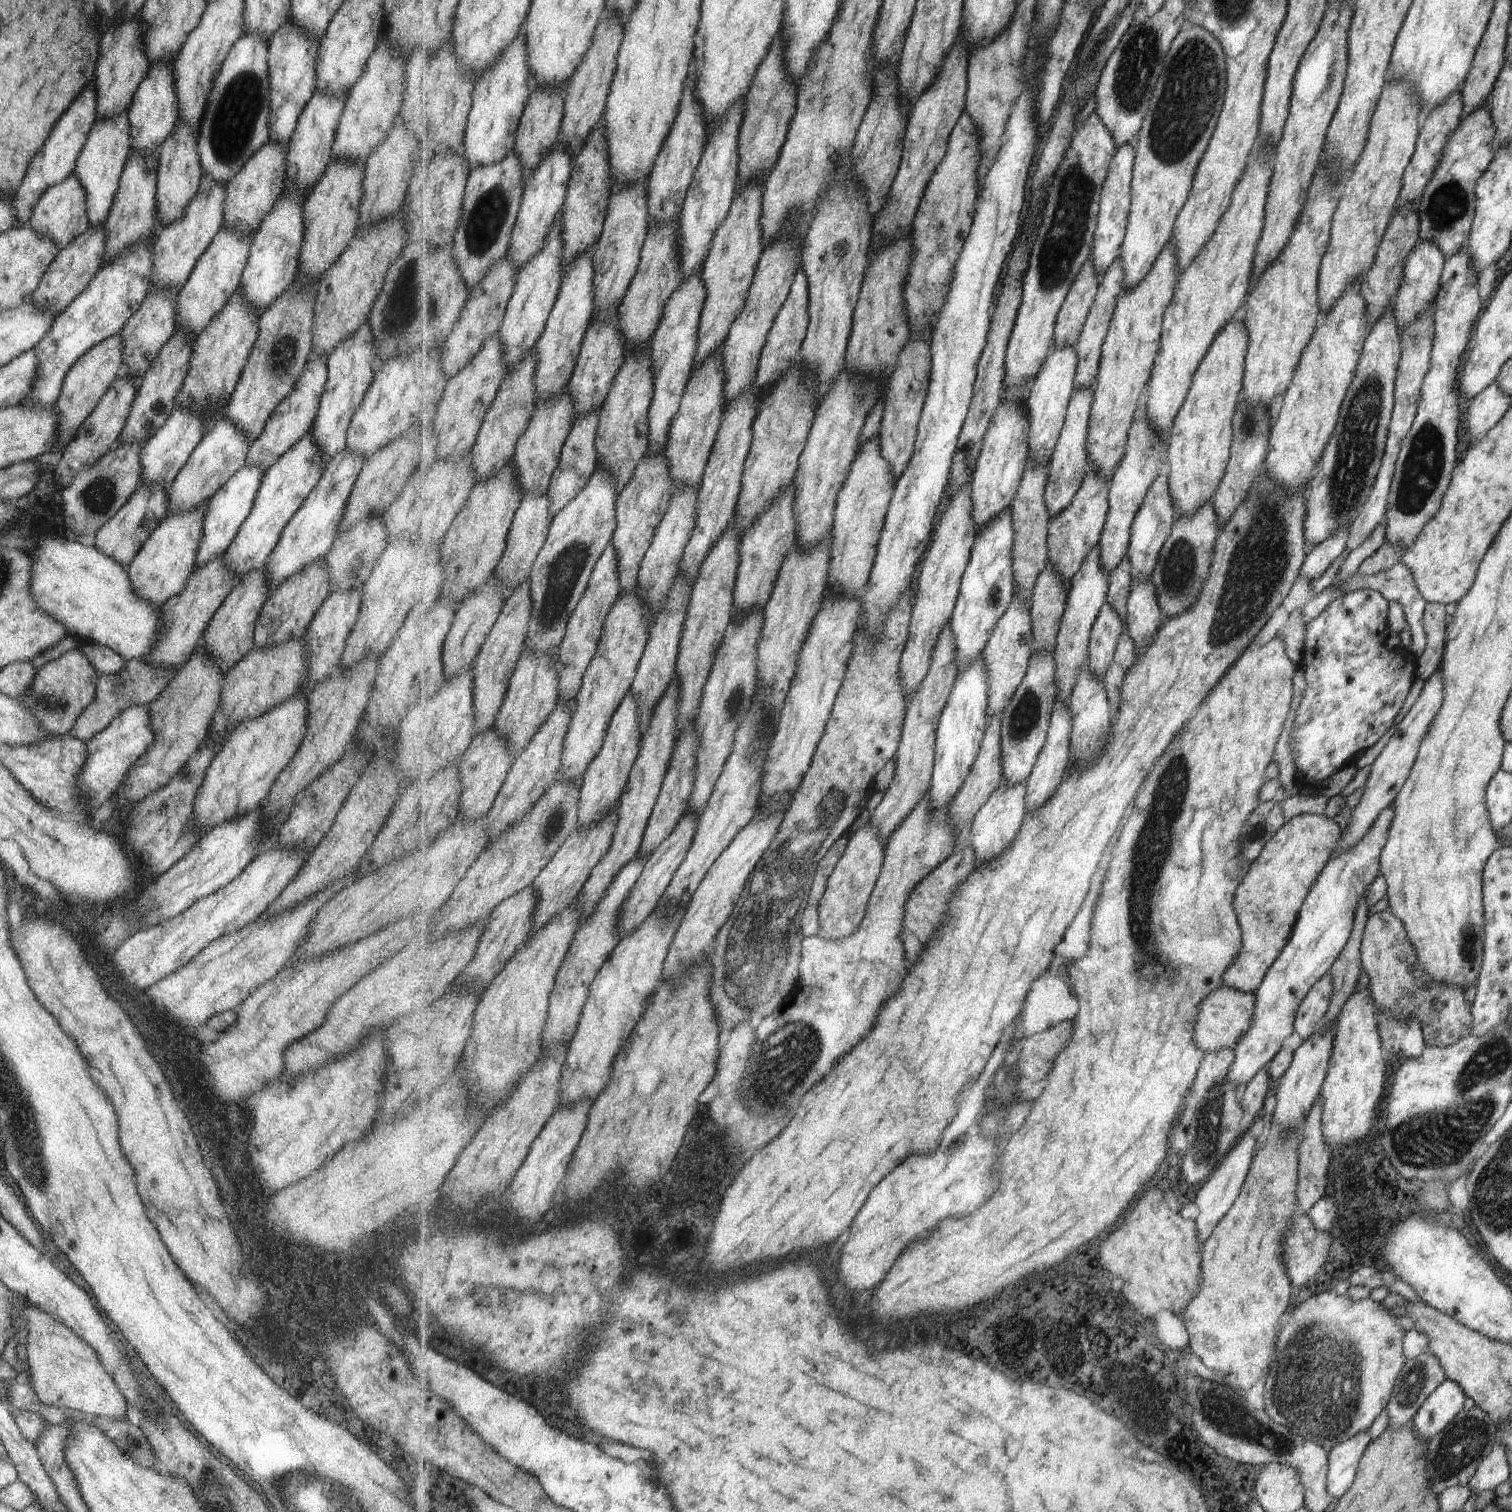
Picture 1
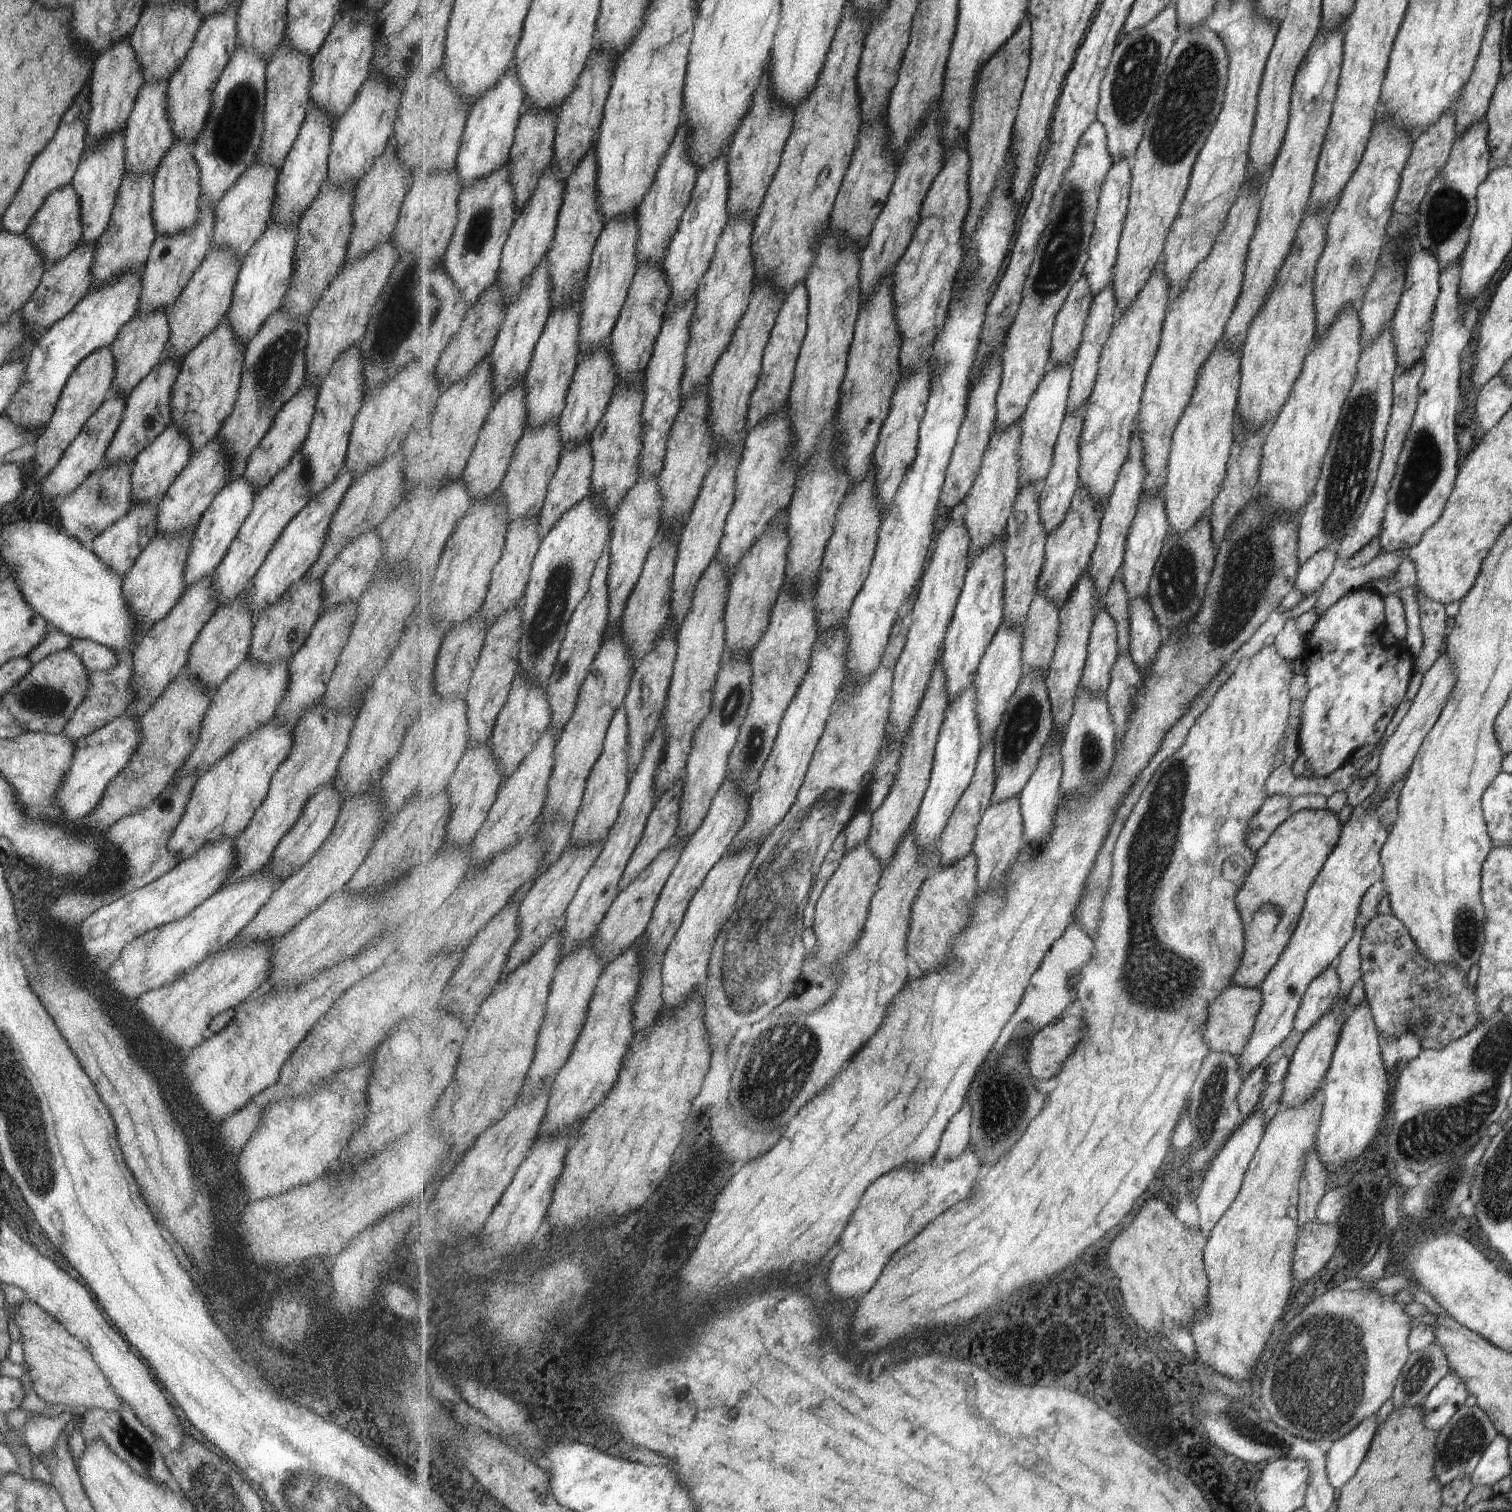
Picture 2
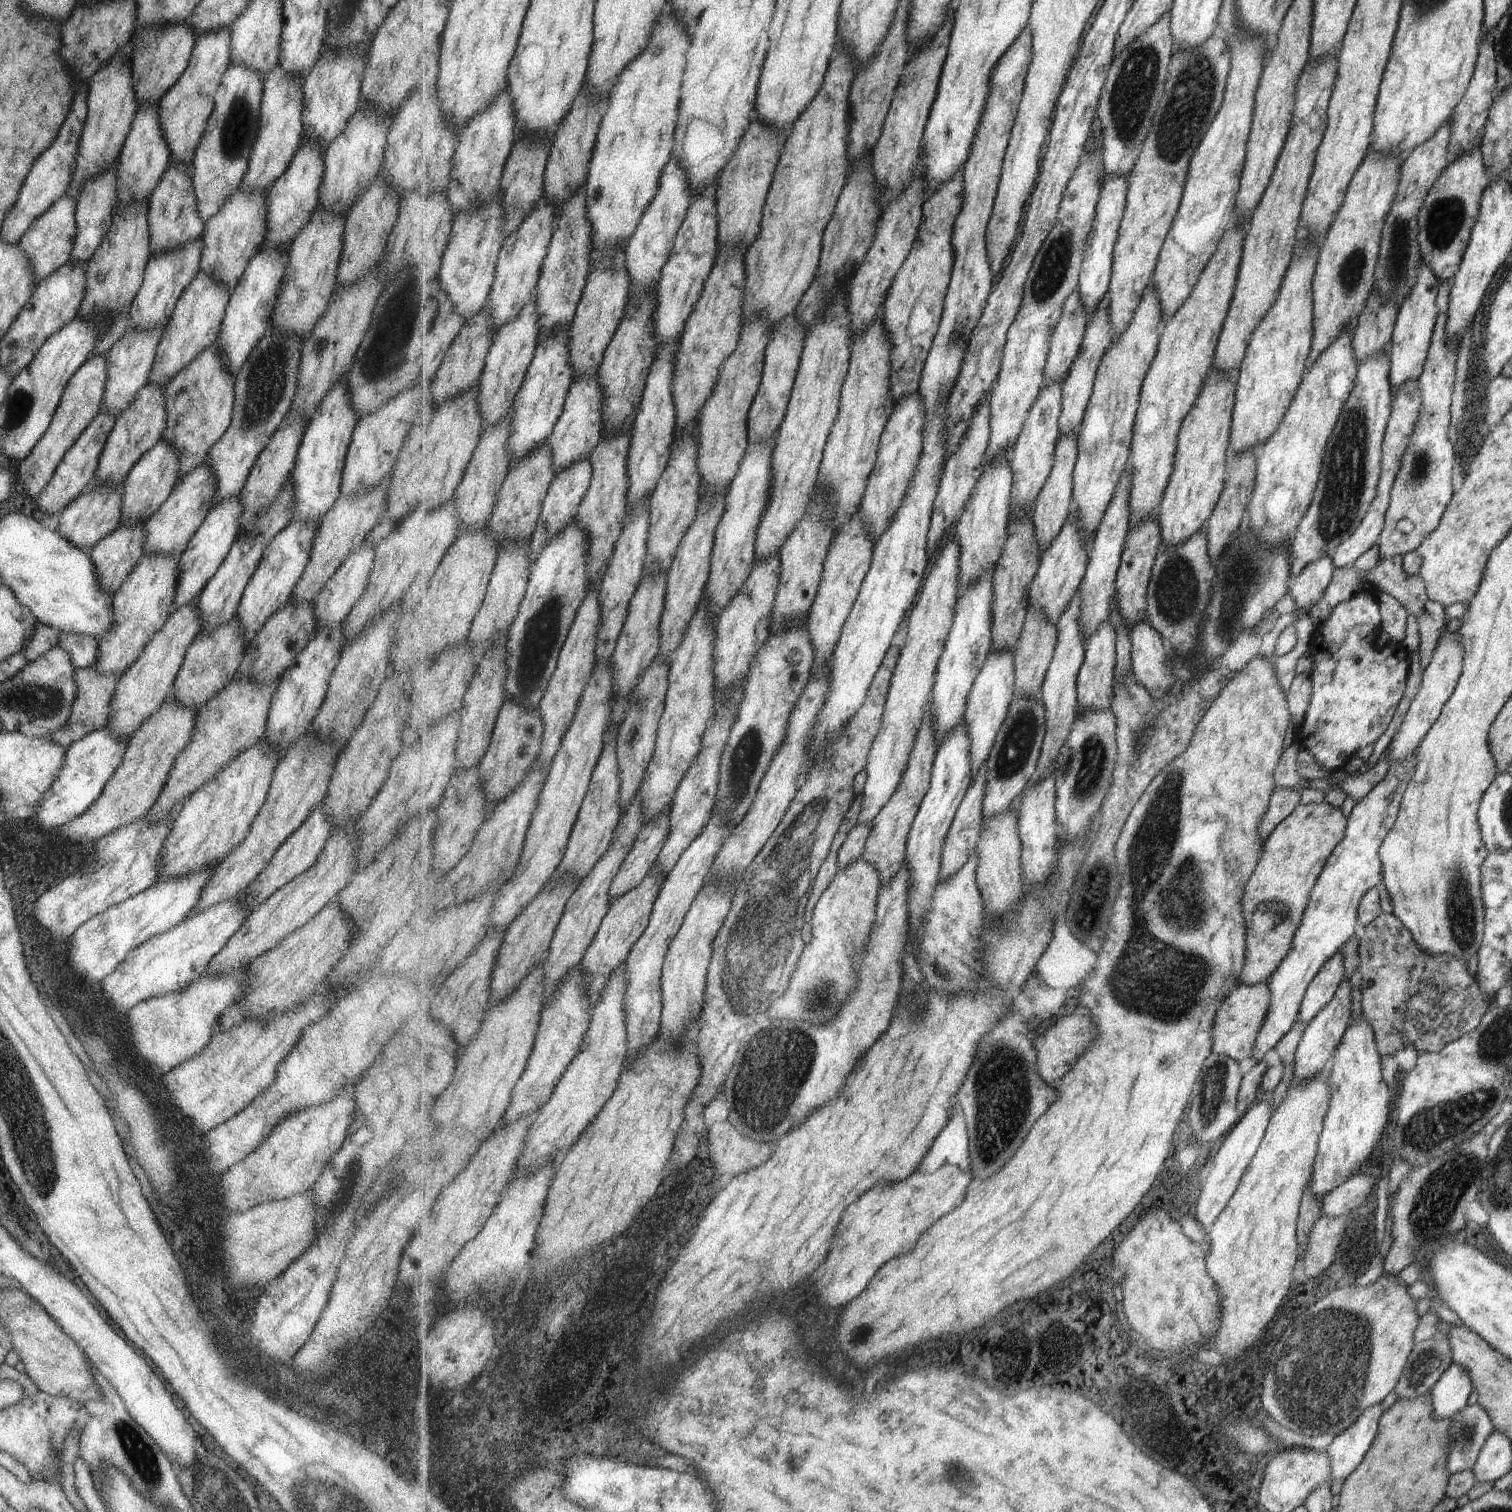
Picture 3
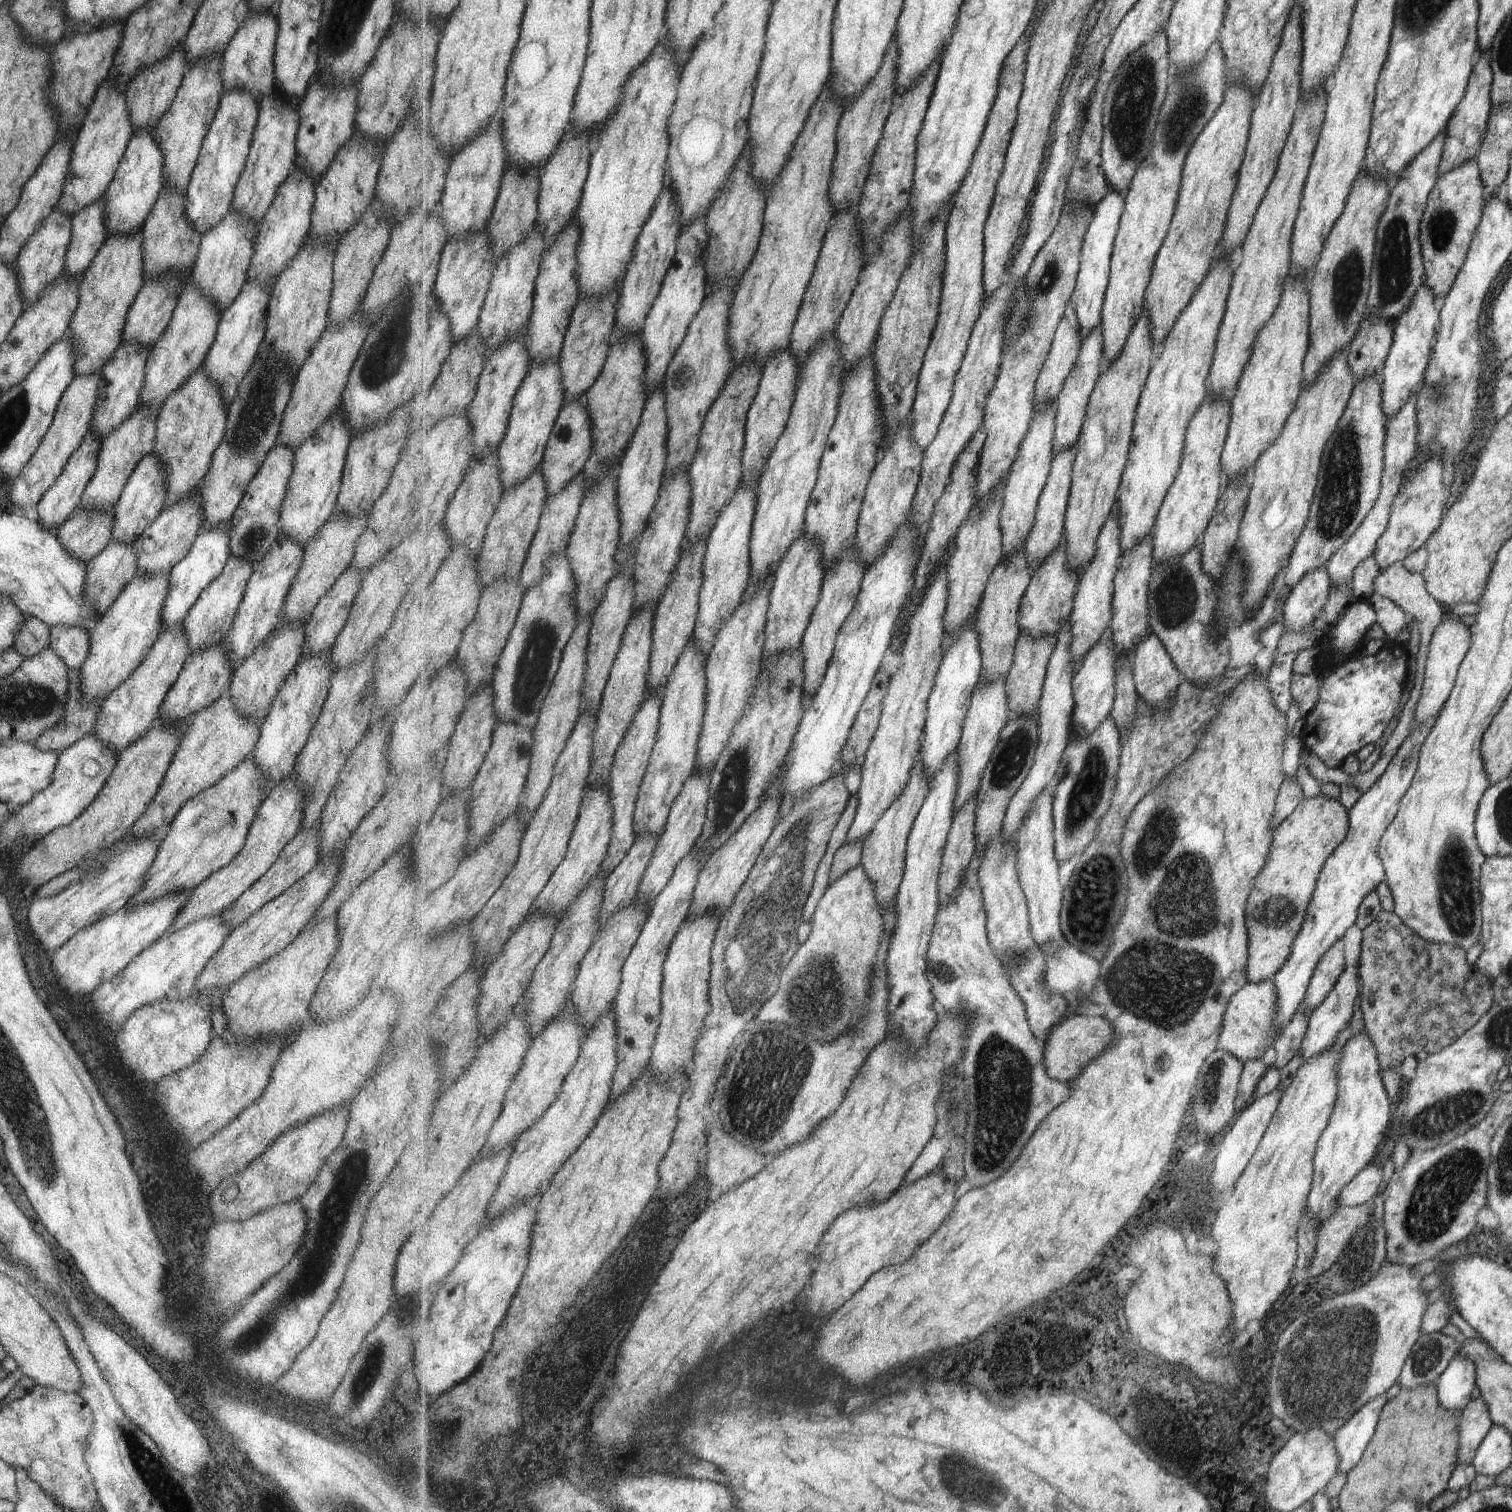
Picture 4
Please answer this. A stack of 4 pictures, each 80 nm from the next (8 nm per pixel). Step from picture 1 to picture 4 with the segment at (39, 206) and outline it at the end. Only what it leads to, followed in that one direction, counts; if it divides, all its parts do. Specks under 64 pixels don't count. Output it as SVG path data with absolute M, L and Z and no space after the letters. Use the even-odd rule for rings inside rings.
M54 208L37 227L37 230L24 242L14 262L18 277L17 290L24 308L35 306L42 291L63 274L64 256L70 239L70 218Z

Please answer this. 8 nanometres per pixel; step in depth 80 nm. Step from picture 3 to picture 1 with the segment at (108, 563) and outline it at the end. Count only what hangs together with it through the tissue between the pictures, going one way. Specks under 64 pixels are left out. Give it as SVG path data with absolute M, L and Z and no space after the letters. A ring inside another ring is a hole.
M137 486L133 494L125 501L117 512L102 524L94 534L94 547L122 567L126 567L141 545L149 538L151 531L168 514L169 498L167 498L166 487Z

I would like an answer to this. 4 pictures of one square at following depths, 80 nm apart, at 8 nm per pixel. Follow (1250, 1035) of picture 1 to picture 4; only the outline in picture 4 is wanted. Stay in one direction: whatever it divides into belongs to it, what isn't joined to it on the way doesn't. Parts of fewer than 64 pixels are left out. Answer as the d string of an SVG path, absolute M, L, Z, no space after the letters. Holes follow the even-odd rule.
M1433 715L1409 731L1381 776L1361 793L1357 802L1347 811L1347 834L1325 859L1289 956L1285 964L1272 976L1276 992L1276 1018L1272 1027L1276 1036L1289 1022L1298 1004L1304 1000L1307 983L1319 957L1325 954L1338 938L1342 938L1345 930L1356 919L1356 910L1361 899L1374 891L1377 884L1384 880L1384 868L1377 854L1379 838L1395 816L1400 798L1410 785L1416 771L1420 746L1433 728L1436 718L1437 716Z

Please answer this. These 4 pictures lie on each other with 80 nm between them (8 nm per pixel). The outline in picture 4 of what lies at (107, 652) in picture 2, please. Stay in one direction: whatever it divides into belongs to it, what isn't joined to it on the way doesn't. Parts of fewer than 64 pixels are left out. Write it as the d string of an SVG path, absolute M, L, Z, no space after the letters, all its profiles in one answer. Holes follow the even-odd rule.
M49 627L48 647L69 669L78 669L89 648L88 632L79 627Z

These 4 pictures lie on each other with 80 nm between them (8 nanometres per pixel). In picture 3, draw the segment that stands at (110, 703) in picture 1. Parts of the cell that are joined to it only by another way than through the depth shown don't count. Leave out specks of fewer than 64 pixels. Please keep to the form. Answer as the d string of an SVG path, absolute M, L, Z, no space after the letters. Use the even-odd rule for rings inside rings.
M93 667L75 669L73 671L73 680L77 689L75 689L69 716L57 730L50 732L45 738L60 744L66 749L74 740L79 740L79 738L85 736L88 732L105 727L106 722L110 718L108 709L110 696L120 674L111 673L110 675L104 675L96 671Z

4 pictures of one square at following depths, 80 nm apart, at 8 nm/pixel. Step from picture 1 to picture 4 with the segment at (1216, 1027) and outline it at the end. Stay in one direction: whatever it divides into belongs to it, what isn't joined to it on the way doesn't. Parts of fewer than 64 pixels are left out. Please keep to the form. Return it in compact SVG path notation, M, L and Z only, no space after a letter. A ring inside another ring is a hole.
M1272 980L1246 982L1227 1004L1224 1012L1223 1028L1217 1042L1217 1049L1231 1054L1242 1063L1260 1059L1263 1052L1272 1046L1276 1034L1272 1027L1276 1018L1276 992Z

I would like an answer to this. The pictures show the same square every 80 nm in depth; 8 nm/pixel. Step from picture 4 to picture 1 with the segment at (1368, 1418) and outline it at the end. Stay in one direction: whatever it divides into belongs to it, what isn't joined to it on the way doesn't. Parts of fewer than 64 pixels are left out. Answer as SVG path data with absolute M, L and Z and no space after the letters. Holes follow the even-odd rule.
M1365 1430L1329 1450L1326 1455L1325 1503L1333 1499L1339 1500L1351 1488L1359 1460L1369 1443L1369 1433Z

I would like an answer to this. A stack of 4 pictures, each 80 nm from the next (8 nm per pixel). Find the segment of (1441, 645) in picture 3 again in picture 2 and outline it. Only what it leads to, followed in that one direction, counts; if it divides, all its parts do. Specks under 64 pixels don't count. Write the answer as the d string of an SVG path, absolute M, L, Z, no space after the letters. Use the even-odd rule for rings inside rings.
M1441 650L1437 658L1432 662L1432 665L1422 673L1420 687L1413 697L1410 707L1399 722L1396 730L1380 749L1378 765L1373 773L1376 776L1376 788L1373 792L1376 797L1382 797L1382 794L1397 779L1406 774L1410 764L1413 762L1417 749L1421 746L1421 741L1437 720L1444 701L1447 700L1449 693L1452 691L1455 681L1456 668L1450 656L1445 653L1445 650Z

